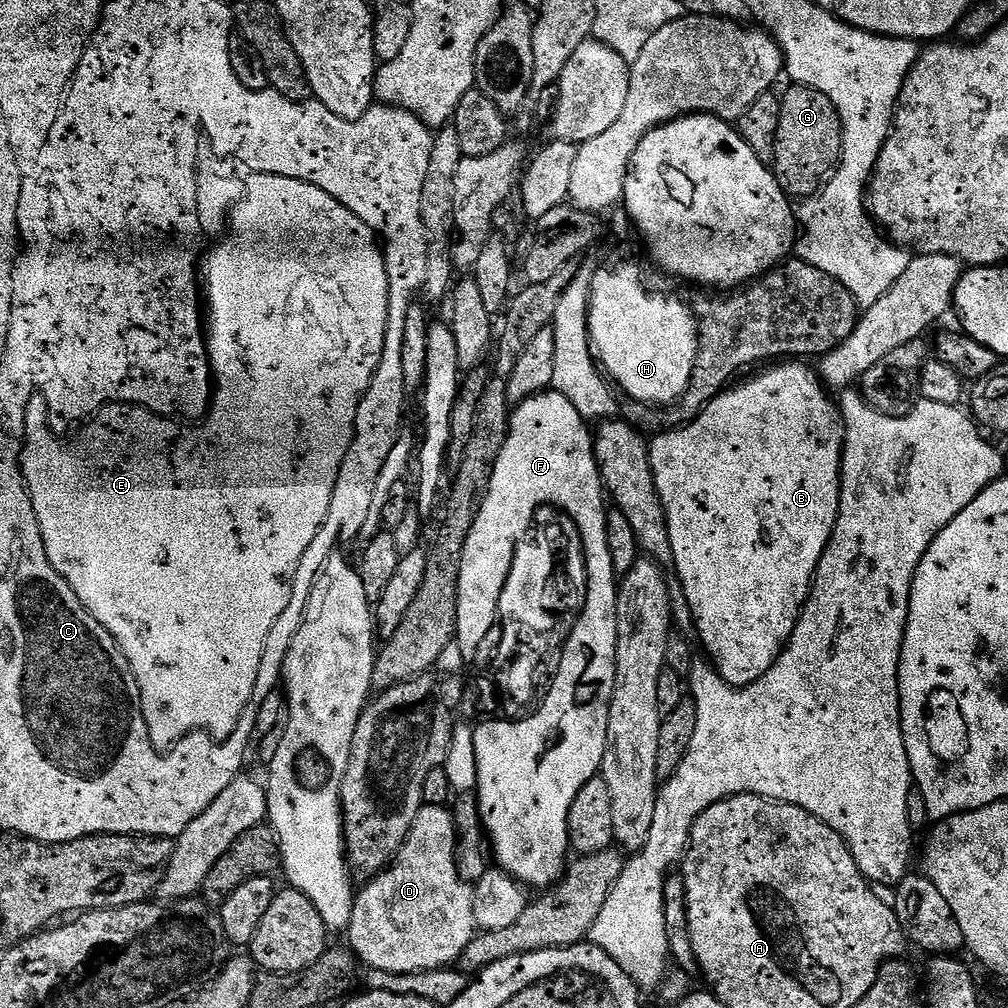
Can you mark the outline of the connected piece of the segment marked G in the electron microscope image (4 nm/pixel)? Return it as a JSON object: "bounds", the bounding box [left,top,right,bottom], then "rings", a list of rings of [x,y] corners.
{"bounds":[770,84,844,198],"rings":[[[805,84],[789,89],[788,93],[780,96],[780,117],[770,167],[789,198],[807,198],[820,191],[826,177],[835,169],[840,149],[844,147],[844,133],[840,130],[838,114],[826,94],[817,88],[807,88]]]}

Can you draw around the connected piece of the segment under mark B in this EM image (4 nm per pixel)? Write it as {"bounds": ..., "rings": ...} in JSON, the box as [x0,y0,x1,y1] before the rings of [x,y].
{"bounds":[648,362,842,688],"rings":[[[780,362],[775,366],[765,367],[768,368],[765,372],[760,372],[741,384],[733,383],[725,388],[683,426],[661,431],[650,440],[648,457],[652,463],[654,482],[668,523],[672,551],[671,567],[676,568],[675,579],[680,581],[686,594],[686,602],[692,611],[694,632],[695,635],[700,635],[700,640],[708,651],[707,659],[714,671],[724,679],[724,683],[732,688],[744,688],[747,684],[762,678],[762,674],[770,670],[770,666],[779,658],[784,645],[792,637],[796,619],[800,616],[804,601],[808,599],[808,589],[812,587],[816,566],[830,542],[832,530],[836,525],[836,514],[840,509],[842,421],[837,405],[828,401],[829,393],[819,375],[813,369],[811,372],[804,364],[807,363]]]}

